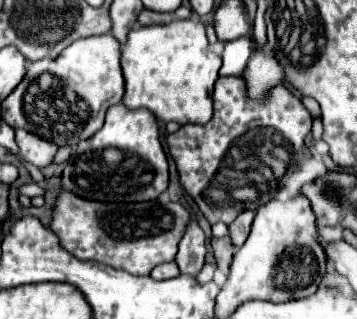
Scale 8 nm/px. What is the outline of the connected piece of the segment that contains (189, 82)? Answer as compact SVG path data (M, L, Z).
M187 18L131 30L121 48L121 68L125 76L123 104L127 108L147 108L163 122L205 124L211 120L211 94L219 78L221 56L209 50L201 20Z

